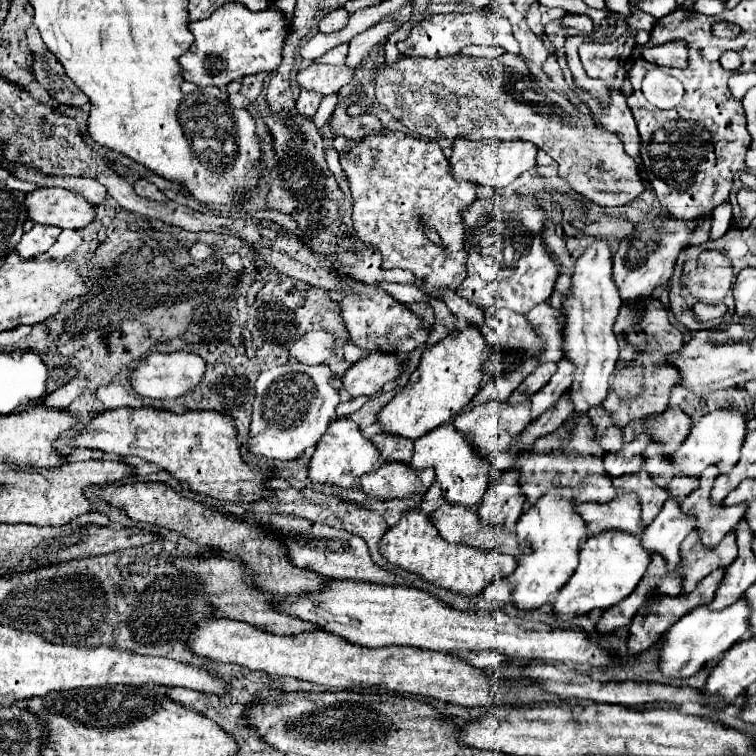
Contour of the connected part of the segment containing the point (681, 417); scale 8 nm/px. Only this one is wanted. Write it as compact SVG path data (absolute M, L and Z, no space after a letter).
M667 409L665 413L653 417L653 421L647 421L647 425L639 425L639 421L633 421L633 425L627 425L623 429L623 441L629 443L637 435L647 433L655 443L663 443L663 457L669 457L689 435L691 431L691 419L681 409Z

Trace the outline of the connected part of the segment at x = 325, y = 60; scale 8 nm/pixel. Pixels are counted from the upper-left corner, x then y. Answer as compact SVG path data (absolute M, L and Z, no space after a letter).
M347 43L345 45L339 45L331 51L327 51L323 57L315 59L315 63L323 63L323 65L343 65L345 63L345 57L347 57Z

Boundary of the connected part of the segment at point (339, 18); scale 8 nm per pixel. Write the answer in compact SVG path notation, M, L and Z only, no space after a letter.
M335 9L319 21L318 29L323 33L335 33L347 23L347 19L349 19L349 13L345 9Z

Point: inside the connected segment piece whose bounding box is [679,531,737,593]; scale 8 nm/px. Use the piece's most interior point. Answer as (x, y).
(697, 562)

